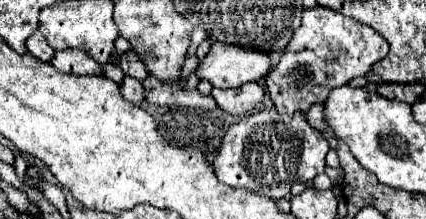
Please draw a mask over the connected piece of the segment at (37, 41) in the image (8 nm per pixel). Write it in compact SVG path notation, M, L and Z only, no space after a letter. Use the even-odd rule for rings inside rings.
M35 32L35 34L31 34L29 38L27 38L27 50L33 54L33 56L37 56L39 60L43 60L43 62L49 62L51 60L51 56L53 56L53 48L47 44L47 40L45 40L45 36L41 34L41 32Z

